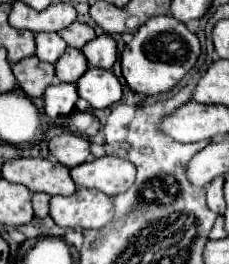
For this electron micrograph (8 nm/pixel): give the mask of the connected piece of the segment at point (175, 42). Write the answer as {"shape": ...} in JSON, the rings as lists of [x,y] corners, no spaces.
{"shape":[[[156,16],[140,26],[134,38],[126,44],[120,56],[122,76],[136,94],[158,96],[170,92],[194,68],[200,52],[200,40],[186,28],[186,24],[178,22],[174,16]]]}

